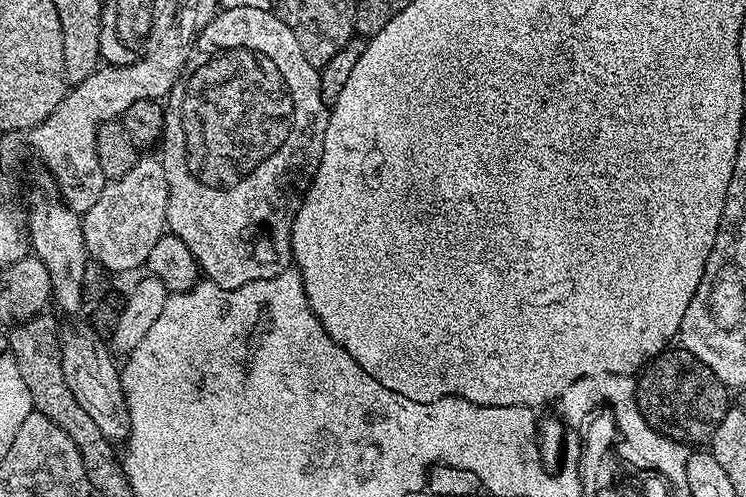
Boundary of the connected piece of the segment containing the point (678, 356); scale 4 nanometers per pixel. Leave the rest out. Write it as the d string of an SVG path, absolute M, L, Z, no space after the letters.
M683 350L672 351L661 352L639 373L636 405L658 435L689 446L707 445L730 407L729 389L698 358Z

